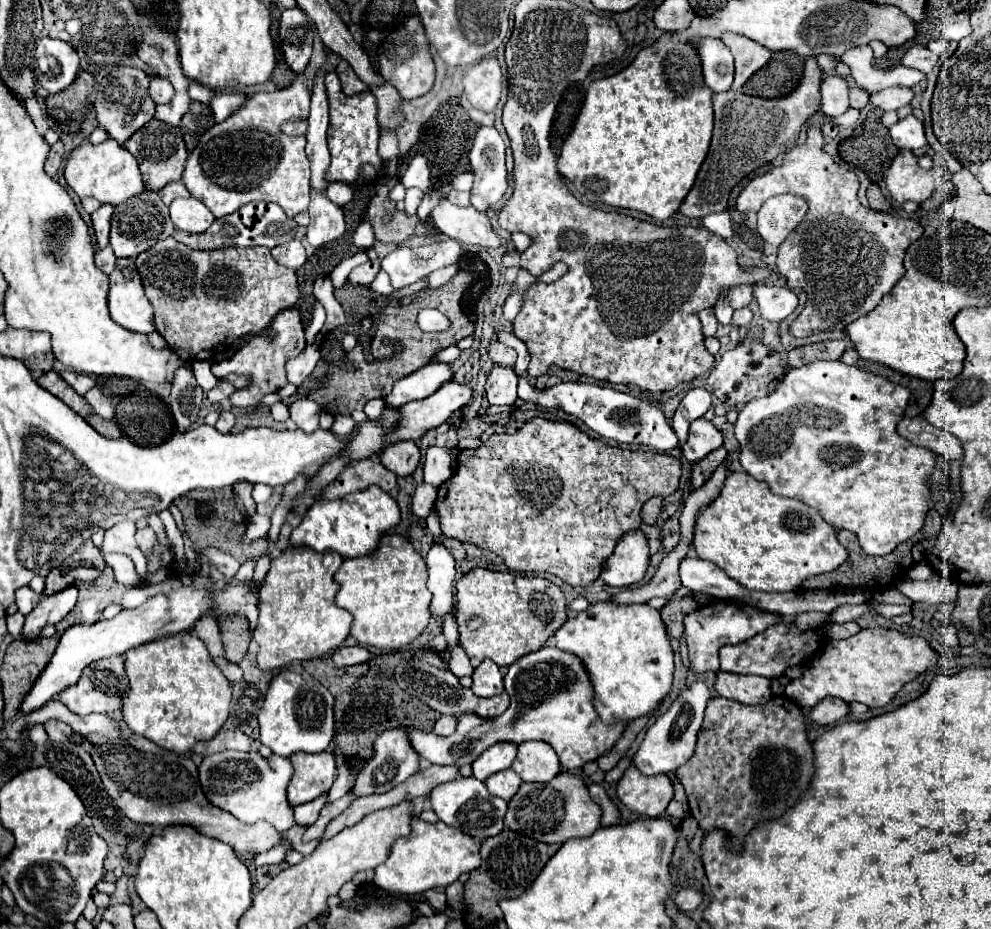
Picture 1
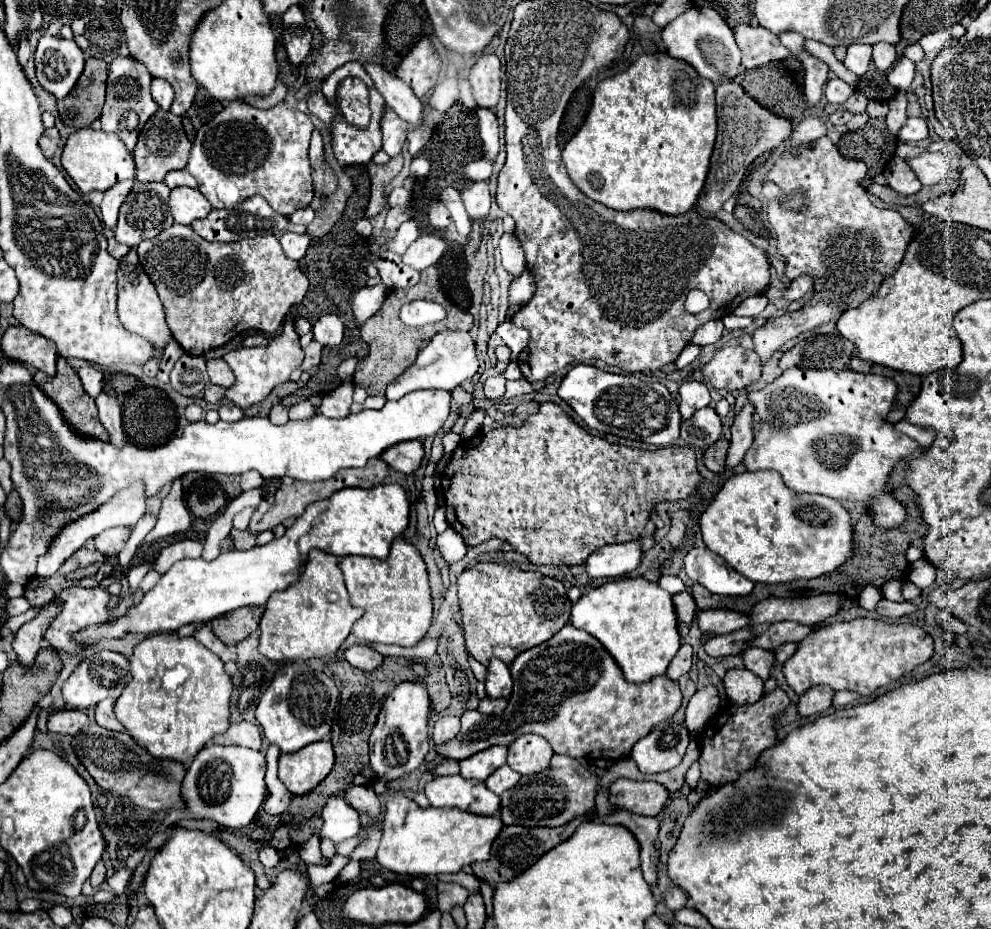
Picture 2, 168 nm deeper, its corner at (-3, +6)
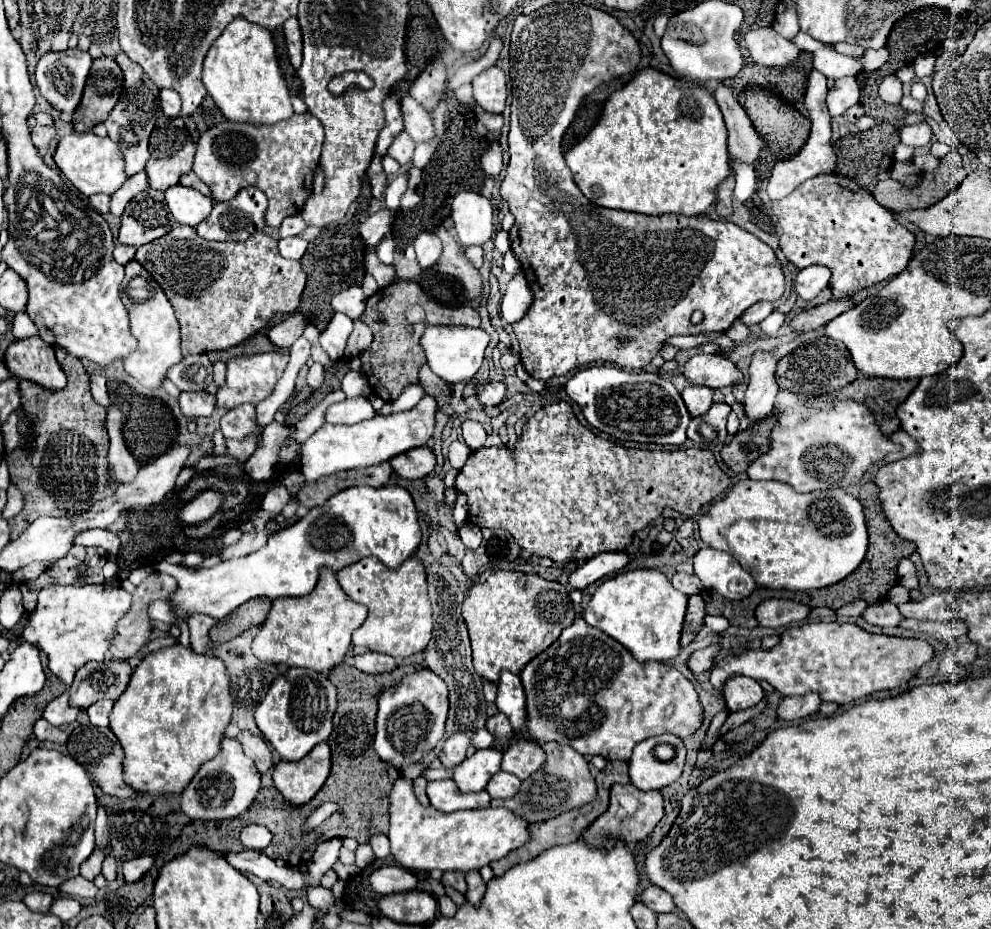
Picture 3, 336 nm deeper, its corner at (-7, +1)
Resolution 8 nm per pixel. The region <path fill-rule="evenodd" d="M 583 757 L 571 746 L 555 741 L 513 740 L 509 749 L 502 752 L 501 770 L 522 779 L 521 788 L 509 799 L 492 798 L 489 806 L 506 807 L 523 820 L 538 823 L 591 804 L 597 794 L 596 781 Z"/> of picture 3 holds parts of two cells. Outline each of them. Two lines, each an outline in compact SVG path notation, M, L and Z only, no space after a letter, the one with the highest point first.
M513 740L509 749L502 752L501 770L525 780L545 763L543 748L534 740Z
M540 741L538 744L546 755L542 768L532 773L528 779L522 780L521 788L514 797L492 798L489 806L506 807L512 813L520 815L523 820L538 823L558 817L563 812L571 812L571 809L582 808L582 805L591 804L596 797L597 787L589 771L588 762L583 758L584 755L569 745L555 741Z

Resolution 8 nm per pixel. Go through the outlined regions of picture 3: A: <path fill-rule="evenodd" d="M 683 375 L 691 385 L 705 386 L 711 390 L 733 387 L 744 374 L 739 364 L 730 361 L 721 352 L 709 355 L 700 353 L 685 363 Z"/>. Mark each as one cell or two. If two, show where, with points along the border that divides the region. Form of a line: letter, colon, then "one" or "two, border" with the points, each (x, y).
A: one

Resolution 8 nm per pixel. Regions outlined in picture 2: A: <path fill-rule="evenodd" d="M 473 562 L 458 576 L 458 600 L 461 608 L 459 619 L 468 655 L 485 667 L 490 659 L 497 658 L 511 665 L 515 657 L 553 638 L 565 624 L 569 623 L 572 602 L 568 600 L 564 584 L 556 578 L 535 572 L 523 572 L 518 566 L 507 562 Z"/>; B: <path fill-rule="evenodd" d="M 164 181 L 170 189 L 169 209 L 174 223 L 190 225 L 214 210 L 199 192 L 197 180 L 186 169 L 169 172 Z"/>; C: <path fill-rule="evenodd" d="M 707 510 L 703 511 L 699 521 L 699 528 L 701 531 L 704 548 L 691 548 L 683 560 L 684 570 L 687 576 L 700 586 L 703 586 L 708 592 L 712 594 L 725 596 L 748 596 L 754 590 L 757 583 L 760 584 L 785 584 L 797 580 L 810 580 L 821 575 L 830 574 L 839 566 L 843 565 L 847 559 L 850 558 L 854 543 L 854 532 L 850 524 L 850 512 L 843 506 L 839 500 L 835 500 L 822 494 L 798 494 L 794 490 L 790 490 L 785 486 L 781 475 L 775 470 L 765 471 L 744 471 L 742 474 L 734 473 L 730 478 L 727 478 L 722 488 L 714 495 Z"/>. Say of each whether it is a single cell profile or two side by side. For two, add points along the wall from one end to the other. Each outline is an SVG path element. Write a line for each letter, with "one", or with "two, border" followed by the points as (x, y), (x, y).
A: one
B: two, border (197, 188), (181, 185), (170, 190)
C: two, border (705, 547), (718, 553), (736, 571), (748, 577), (755, 584)

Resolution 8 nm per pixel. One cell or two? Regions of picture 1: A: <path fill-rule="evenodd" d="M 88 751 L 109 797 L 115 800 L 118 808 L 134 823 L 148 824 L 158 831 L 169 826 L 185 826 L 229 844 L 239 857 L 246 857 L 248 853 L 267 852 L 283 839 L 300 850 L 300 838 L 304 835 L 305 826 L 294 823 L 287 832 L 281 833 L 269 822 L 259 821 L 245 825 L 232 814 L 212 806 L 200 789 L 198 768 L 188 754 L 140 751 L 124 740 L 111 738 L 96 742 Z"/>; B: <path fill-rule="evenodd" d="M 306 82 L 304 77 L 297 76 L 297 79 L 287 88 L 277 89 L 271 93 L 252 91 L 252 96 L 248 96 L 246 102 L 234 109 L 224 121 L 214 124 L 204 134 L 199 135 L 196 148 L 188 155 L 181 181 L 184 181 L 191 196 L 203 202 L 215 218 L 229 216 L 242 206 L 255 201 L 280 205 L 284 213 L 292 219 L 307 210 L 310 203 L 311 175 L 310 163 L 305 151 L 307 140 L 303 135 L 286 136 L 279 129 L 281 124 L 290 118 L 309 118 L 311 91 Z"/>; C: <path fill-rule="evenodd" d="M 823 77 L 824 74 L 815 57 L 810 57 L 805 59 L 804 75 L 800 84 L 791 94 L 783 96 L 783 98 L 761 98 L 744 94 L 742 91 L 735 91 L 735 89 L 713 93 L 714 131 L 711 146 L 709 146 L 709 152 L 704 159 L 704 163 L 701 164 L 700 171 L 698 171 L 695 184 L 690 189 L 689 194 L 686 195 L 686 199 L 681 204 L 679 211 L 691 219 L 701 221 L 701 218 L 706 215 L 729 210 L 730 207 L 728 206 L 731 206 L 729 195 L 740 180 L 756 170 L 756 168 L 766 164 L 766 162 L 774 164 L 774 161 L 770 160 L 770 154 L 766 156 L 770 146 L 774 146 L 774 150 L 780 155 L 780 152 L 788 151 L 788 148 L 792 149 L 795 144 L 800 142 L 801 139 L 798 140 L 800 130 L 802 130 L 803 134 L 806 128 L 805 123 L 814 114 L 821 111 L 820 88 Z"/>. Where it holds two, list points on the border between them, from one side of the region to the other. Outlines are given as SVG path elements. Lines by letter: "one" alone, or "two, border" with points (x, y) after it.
A: one
B: one
C: one

